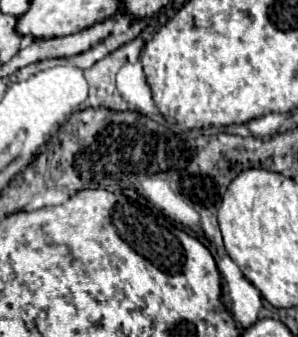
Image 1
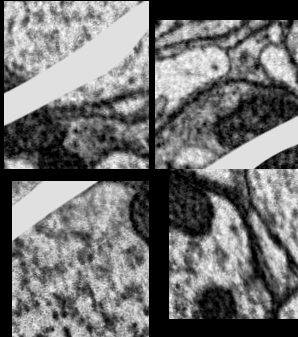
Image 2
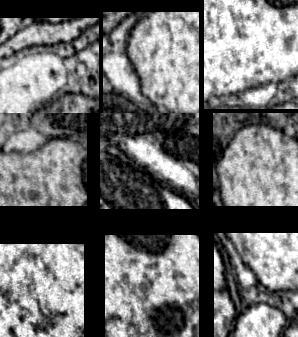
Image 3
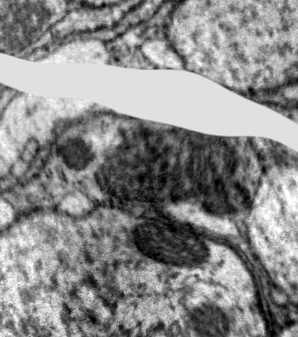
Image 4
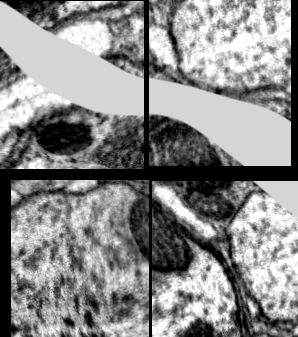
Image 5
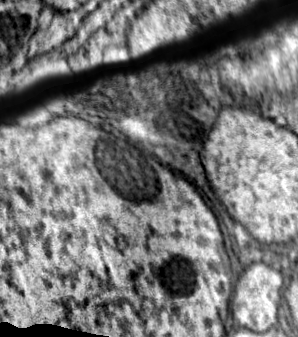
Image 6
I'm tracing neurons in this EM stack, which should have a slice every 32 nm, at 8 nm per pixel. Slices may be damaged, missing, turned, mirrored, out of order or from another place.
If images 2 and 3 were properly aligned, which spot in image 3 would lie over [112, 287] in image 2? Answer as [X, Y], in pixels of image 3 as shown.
[55, 282]

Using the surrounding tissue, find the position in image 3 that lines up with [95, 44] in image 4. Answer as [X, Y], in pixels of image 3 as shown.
[53, 59]

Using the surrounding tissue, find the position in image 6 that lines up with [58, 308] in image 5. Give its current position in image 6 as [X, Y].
[29, 264]

